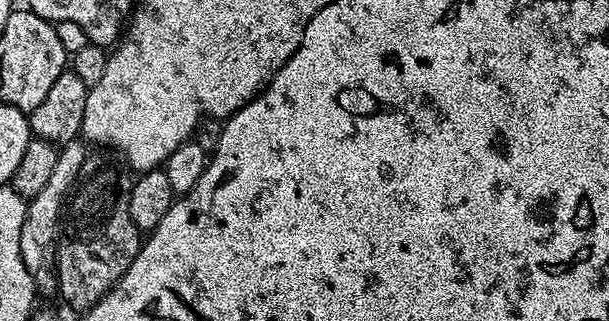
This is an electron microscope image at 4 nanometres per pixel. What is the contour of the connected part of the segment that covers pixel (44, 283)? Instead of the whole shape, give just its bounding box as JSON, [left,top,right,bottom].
[22,139,86,293]

